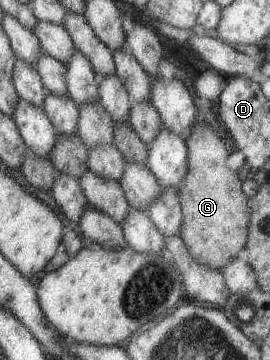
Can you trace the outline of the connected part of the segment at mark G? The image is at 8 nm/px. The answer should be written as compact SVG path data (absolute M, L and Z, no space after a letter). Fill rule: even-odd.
M198 121L184 141L187 147L187 173L177 187L183 221L179 236L193 261L221 271L229 261L243 256L247 243L250 208L237 173L227 167L227 147L207 123Z

